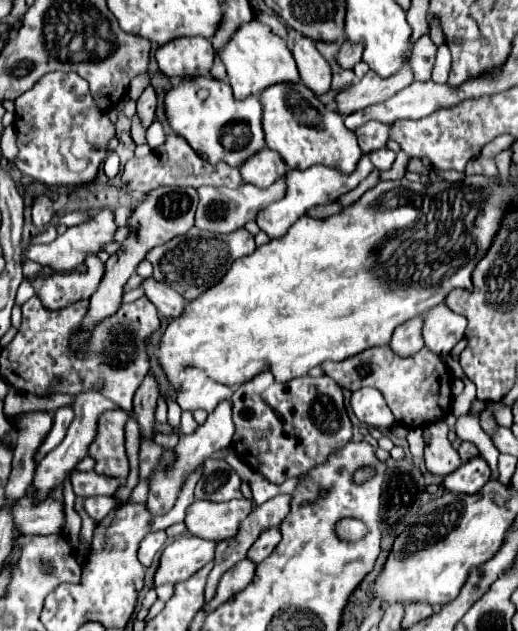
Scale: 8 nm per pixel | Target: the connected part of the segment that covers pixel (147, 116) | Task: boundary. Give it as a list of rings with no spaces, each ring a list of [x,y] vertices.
[[[146,87],[144,93],[136,101],[136,113],[140,117],[140,123],[144,129],[148,129],[154,121],[154,111],[156,111],[156,93],[152,87]]]

